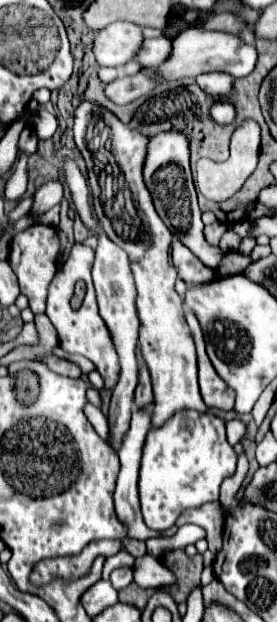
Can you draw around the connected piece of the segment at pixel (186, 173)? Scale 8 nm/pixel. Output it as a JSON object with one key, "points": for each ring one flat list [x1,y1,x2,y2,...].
{"points":[[170,129,150,139,146,165,144,165,144,181,152,193,160,219,166,223,172,235,180,239,186,247,190,247,204,265,218,267,224,253,218,247,212,247,204,237,204,223,200,219,196,189,194,189,192,171,190,171,190,141,186,133]]}

